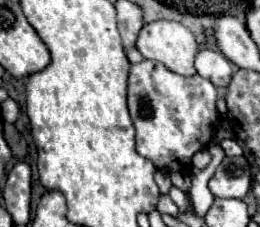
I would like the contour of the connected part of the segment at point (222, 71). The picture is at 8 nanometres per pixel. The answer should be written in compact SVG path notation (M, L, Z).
M202 49L196 55L196 71L216 87L228 87L232 79L232 63L218 51Z

